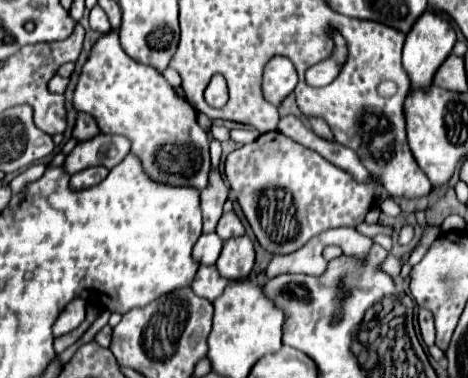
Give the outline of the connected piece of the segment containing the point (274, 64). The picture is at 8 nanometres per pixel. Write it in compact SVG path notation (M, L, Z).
M275 56L265 66L265 74L263 74L265 100L279 106L283 102L283 98L293 92L295 86L297 86L297 72L295 72L293 62L289 58Z

